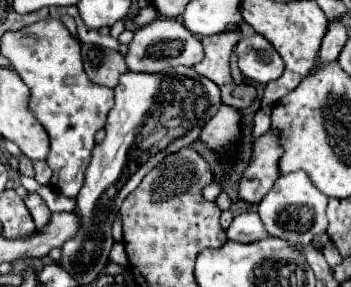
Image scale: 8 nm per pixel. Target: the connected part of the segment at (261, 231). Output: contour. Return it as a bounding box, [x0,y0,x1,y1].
[227,213,269,243]

